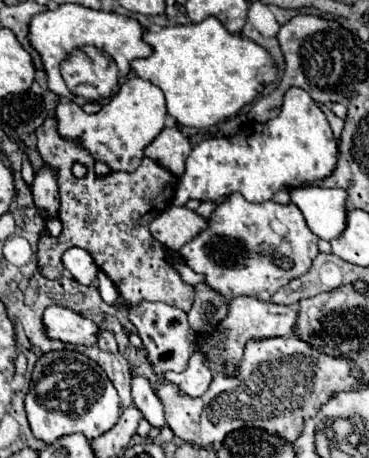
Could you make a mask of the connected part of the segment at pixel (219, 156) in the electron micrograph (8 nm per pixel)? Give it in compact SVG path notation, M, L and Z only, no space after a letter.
M290 88L284 94L280 114L264 124L258 124L256 128L248 128L232 138L208 138L202 144L194 146L190 156L186 158L186 170L178 178L178 184L174 188L174 204L184 206L188 200L222 200L228 194L242 194L250 202L266 202L272 200L272 196L282 188L294 188L302 186L310 180L322 180L332 174L336 166L336 138L330 130L330 124L324 116L324 112L314 104L308 92L302 88Z

